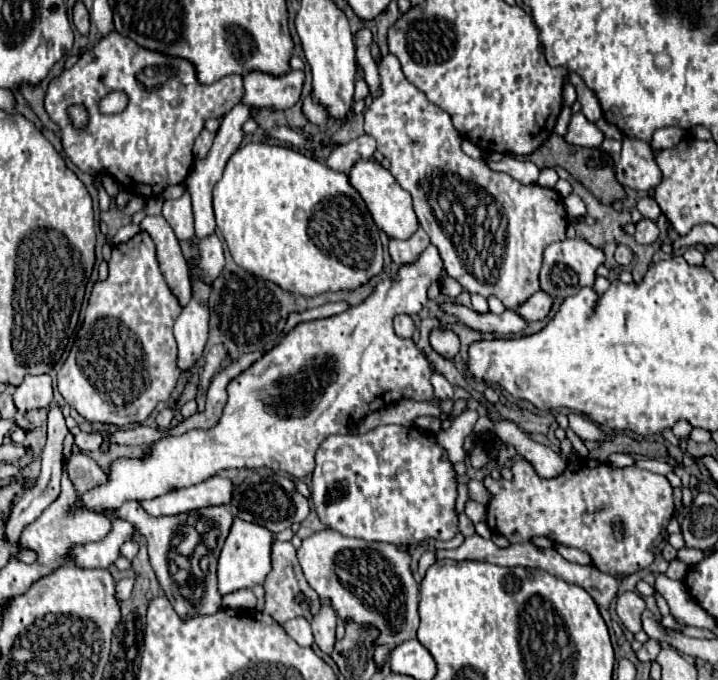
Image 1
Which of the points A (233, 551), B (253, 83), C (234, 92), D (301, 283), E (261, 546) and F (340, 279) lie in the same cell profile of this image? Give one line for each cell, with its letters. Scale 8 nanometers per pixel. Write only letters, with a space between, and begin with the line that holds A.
A E
B
C
D F

